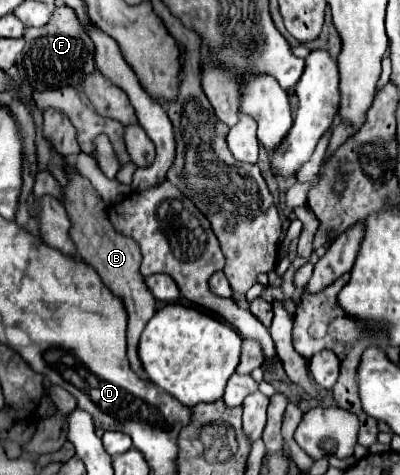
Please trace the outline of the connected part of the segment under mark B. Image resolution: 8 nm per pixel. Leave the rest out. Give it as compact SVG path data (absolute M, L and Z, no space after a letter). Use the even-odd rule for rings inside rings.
M74 169L70 173L70 185L64 189L64 207L70 215L70 221L72 221L70 235L78 247L82 261L98 271L98 275L102 277L102 281L106 283L106 287L110 287L110 291L114 295L124 299L124 305L128 309L128 359L130 359L130 365L134 367L134 371L142 379L148 379L144 375L142 363L138 359L138 339L140 339L140 331L146 327L146 323L156 313L156 309L154 309L154 297L146 289L144 277L138 271L140 259L142 259L138 253L138 245L130 237L122 237L114 231L112 223L108 221L104 201L94 191L90 181L80 177Z

